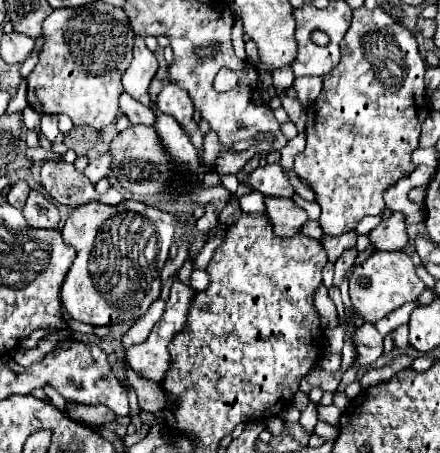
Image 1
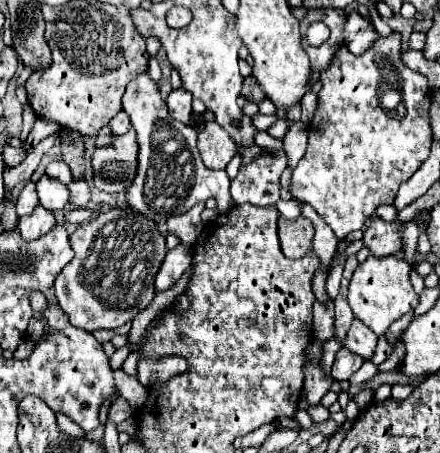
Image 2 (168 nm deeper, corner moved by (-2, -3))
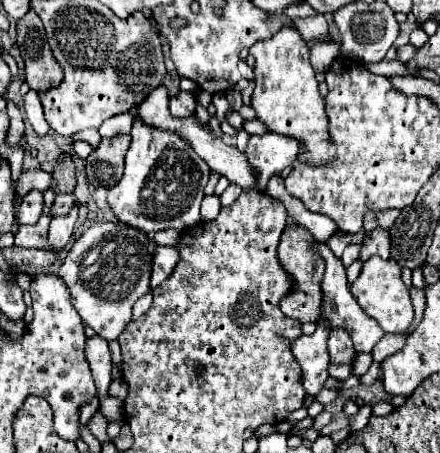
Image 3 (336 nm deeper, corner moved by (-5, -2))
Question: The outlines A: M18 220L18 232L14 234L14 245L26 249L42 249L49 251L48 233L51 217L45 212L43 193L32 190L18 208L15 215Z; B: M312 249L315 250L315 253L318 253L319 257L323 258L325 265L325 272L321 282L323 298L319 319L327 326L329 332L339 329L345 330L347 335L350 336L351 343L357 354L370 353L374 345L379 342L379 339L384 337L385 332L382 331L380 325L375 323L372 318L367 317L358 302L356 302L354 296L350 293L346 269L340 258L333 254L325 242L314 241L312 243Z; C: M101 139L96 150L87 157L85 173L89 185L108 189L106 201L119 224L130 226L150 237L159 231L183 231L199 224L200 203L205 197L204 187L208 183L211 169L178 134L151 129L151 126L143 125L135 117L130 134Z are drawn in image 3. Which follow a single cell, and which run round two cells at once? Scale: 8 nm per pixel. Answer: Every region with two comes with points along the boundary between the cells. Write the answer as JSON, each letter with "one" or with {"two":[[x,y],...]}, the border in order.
{"A":{"two":[[44,212],[34,223],[19,226]]},"B":"one","C":{"two":[[129,134],[130,143],[124,156],[122,174],[108,189]]}}

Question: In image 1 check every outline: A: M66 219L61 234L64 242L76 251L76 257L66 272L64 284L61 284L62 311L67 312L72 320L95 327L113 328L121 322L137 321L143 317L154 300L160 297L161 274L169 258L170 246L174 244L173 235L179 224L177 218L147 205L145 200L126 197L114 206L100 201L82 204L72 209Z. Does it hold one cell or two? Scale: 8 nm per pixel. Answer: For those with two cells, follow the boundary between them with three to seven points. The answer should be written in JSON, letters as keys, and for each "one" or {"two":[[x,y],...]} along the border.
{"A":"one"}

